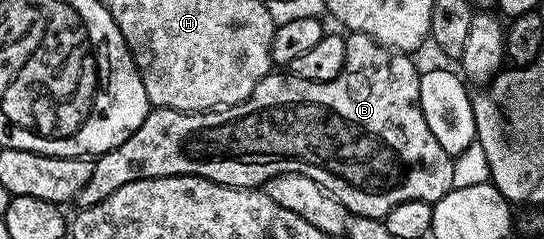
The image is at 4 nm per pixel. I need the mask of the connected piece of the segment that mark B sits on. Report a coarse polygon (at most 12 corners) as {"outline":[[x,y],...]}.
{"outline":[[366,34],[335,80],[150,109],[94,161],[86,210],[190,174],[315,180],[350,215],[439,201],[454,159],[422,71]]}

